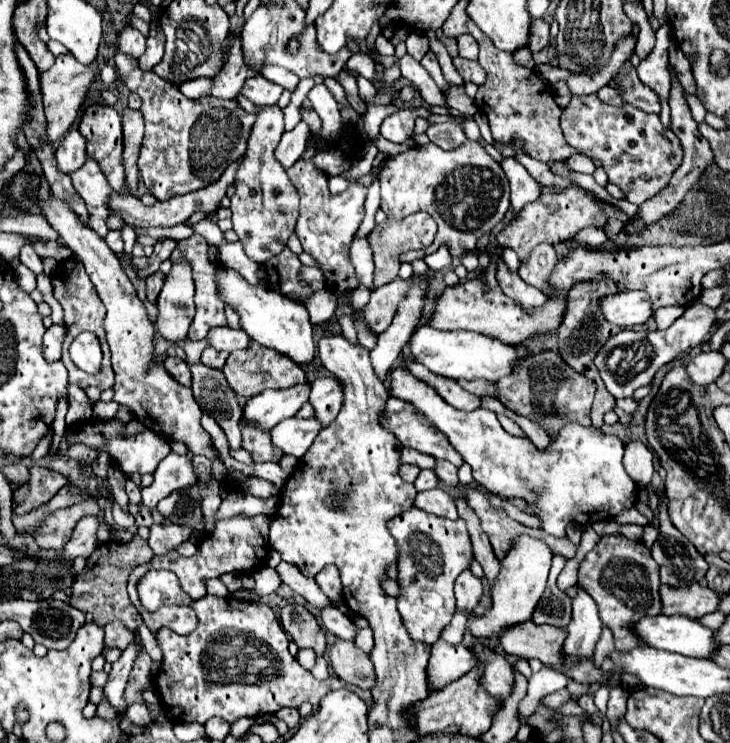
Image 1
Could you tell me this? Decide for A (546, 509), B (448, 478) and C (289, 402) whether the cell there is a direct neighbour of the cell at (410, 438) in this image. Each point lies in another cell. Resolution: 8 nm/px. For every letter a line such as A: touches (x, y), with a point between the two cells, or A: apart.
A: touches (432, 423)
B: touches (445, 460)
C: apart

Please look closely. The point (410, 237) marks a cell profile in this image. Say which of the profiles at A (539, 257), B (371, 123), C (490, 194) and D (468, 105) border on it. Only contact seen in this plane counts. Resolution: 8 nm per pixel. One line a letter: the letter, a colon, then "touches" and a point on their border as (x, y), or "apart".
A: apart
B: apart
C: touches (408, 216)
D: apart

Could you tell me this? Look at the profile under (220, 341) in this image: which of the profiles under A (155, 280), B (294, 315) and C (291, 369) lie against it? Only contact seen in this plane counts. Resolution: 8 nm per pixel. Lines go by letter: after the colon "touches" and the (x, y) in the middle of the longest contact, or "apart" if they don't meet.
A: apart
B: touches (246, 332)
C: touches (242, 348)

